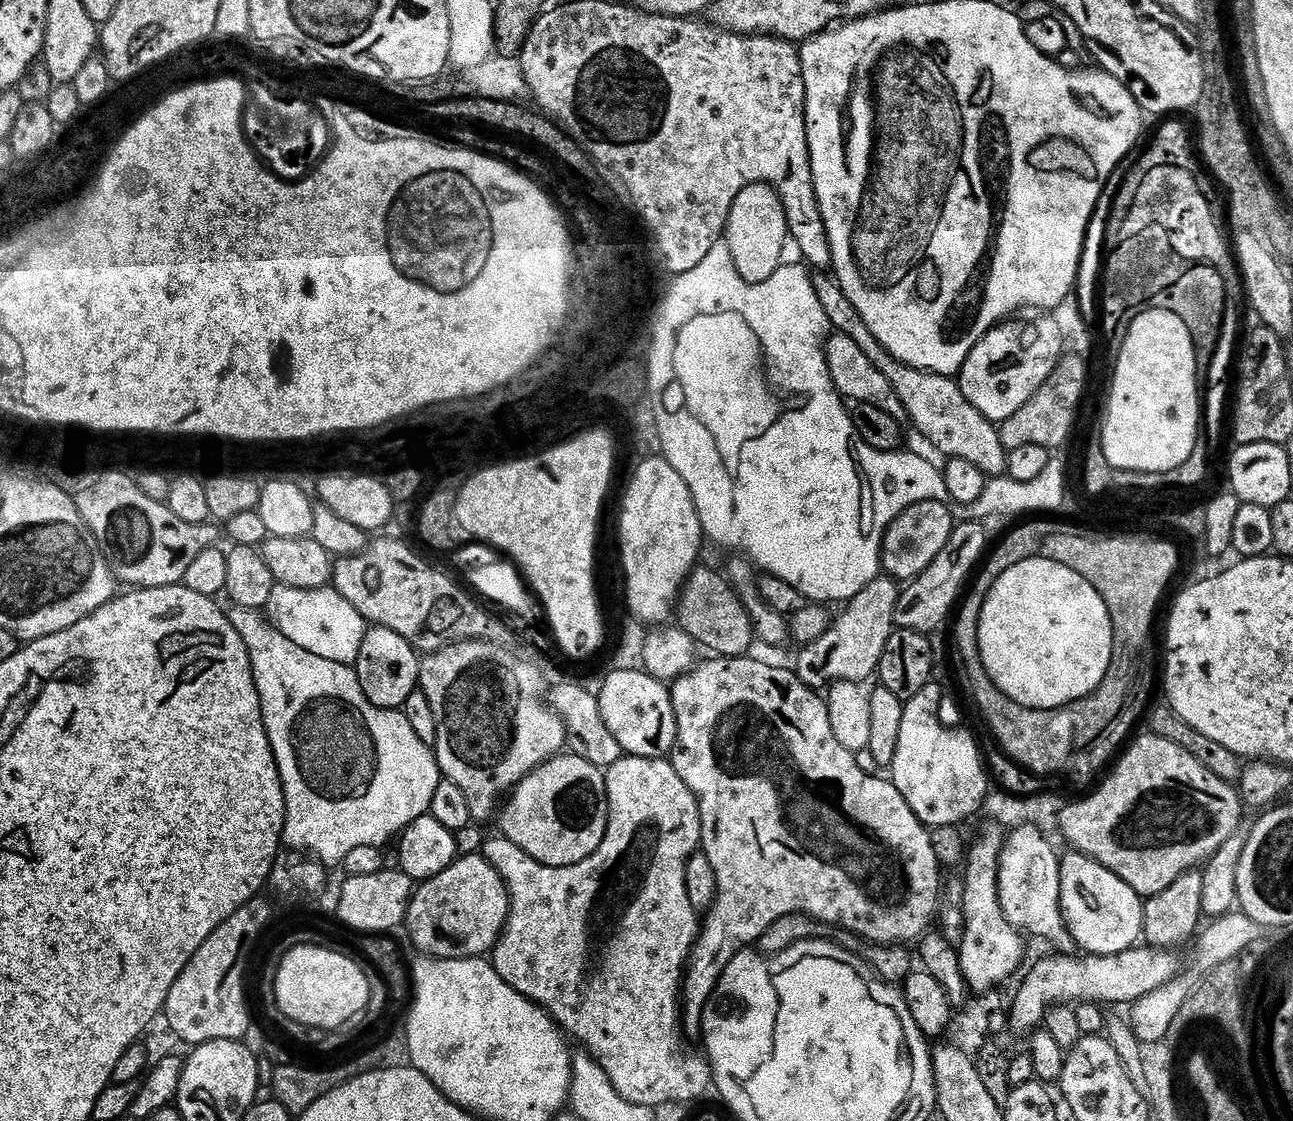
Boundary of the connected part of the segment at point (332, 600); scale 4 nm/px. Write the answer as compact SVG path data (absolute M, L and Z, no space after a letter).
M276 584L266 605L267 619L275 622L294 646L302 646L302 650L310 650L310 654L318 654L318 658L330 658L330 662L355 665L362 638L370 625L350 602L346 602L341 592L337 592L335 587L327 587L294 589Z

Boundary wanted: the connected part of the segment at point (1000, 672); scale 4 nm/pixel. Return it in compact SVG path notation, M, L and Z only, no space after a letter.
M1049 560L1018 562L1018 566L1010 566L1006 570L1006 574L1002 574L996 579L995 586L986 593L983 600L984 605L980 608L980 625L974 632L974 639L980 647L980 661L984 663L986 674L992 679L994 686L998 686L998 690L1002 690L1002 694L1006 694L1006 698L1014 698L1014 702L1027 708L1037 708L1038 710L1061 708L1070 702L1086 698L1100 685L1102 678L1106 678L1106 670L1110 666L1113 649L1110 614L1106 610L1106 602L1102 602L1098 590L1094 590L1094 586L1090 586L1090 582L1086 582L1086 578L1082 578L1082 574L1074 574L1074 570L1070 570L1066 566L1058 566L1058 562Z

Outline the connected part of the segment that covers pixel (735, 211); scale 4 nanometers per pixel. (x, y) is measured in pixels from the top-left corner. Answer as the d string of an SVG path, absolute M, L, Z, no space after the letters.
M766 184L744 187L732 200L721 223L721 231L727 236L744 238L744 250L750 254L751 279L764 279L781 267L782 248L789 239L786 217L781 215L779 193Z

